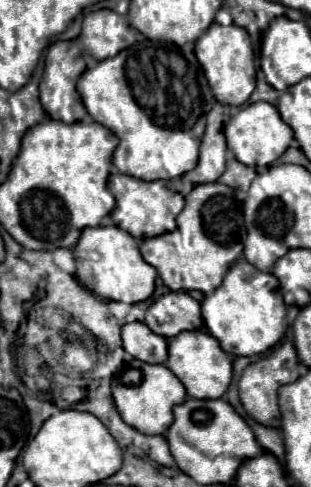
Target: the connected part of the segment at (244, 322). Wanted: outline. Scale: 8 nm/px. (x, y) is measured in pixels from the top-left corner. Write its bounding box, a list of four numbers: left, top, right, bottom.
[201,260,285,356]

